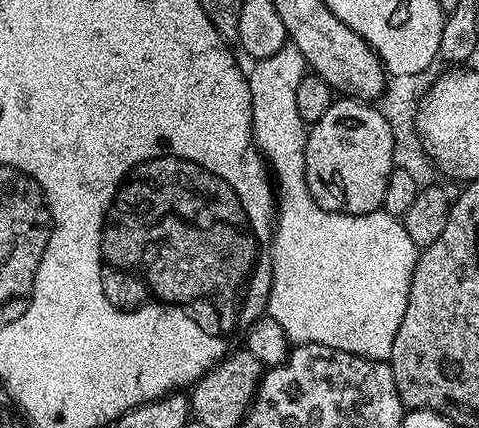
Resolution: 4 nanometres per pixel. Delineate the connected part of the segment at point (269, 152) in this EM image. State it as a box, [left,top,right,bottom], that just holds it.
[247,44,416,359]

